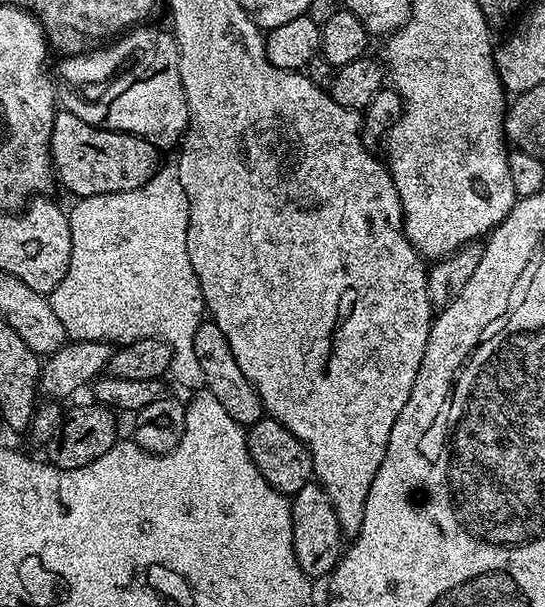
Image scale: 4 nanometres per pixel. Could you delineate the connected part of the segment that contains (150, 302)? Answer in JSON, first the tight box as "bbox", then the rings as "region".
{"bbox":[50,163,206,388],"region":[[[161,163],[159,170],[146,182],[146,186],[138,186],[138,190],[126,190],[118,194],[98,194],[97,196],[85,196],[75,201],[76,205],[68,212],[70,222],[70,266],[66,270],[66,278],[58,282],[58,286],[50,299],[54,306],[54,314],[58,314],[58,322],[62,322],[65,333],[72,340],[106,340],[113,346],[129,344],[142,338],[158,338],[166,342],[172,351],[172,361],[168,367],[171,379],[176,379],[184,388],[204,388],[204,375],[202,366],[198,366],[198,353],[194,351],[194,334],[198,334],[198,326],[205,323],[206,309],[202,290],[198,282],[198,274],[194,274],[194,266],[190,266],[190,254],[186,250],[186,230],[190,218],[190,206],[186,198],[186,190],[182,190],[182,178],[178,174],[175,163]]]}

